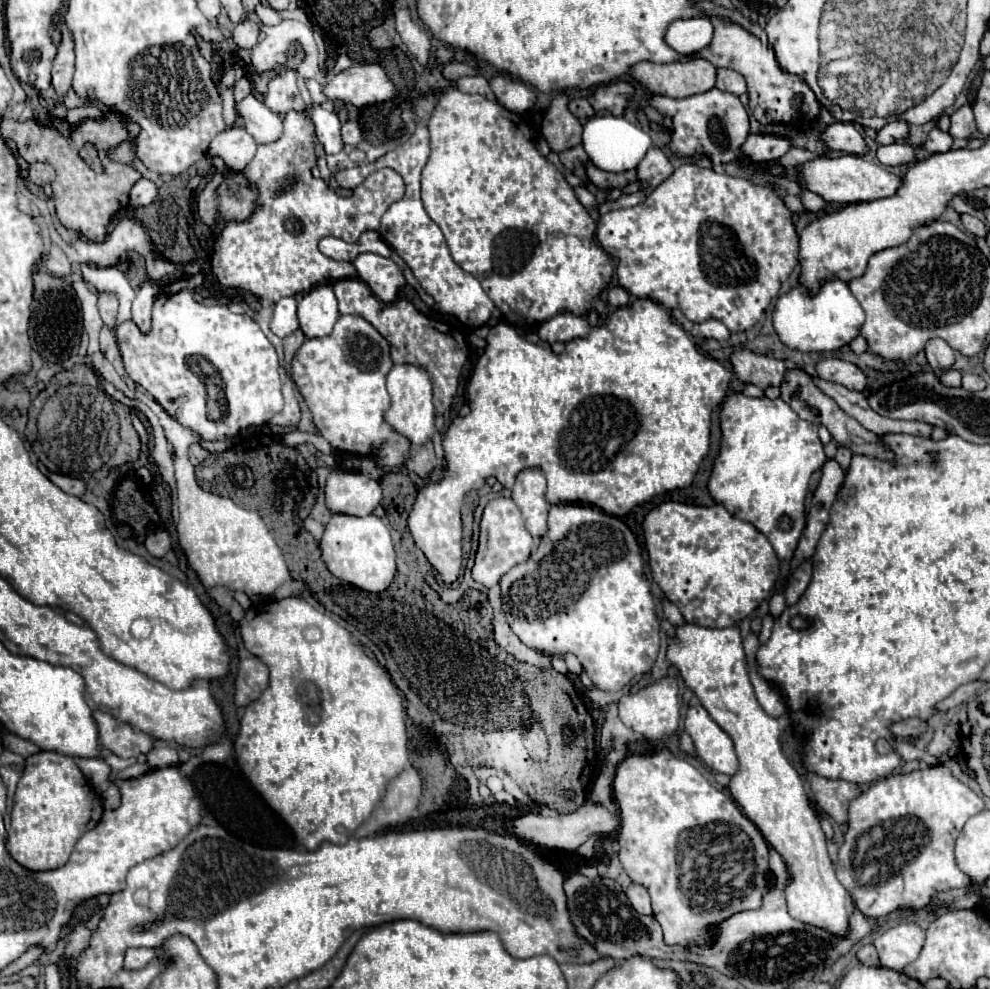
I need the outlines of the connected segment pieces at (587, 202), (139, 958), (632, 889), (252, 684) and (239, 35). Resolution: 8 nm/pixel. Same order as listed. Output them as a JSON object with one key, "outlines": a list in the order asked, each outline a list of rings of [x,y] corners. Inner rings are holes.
{"outlines":[[[[583,185],[574,188],[577,198],[588,210],[591,210],[595,205],[594,195]]],[[[128,949],[126,953],[126,969],[142,969],[148,961],[152,961],[158,955],[154,949]]],[[[632,883],[632,885],[626,889],[626,895],[628,895],[630,903],[634,905],[634,909],[636,909],[640,915],[652,915],[650,895],[648,895],[646,887],[642,887],[642,885],[638,885],[638,883]]],[[[258,657],[242,659],[238,677],[236,677],[236,695],[234,703],[238,707],[246,707],[254,703],[262,691],[268,687],[268,665],[262,663]]],[[[242,21],[236,25],[232,37],[238,47],[252,49],[258,43],[258,33],[260,33],[260,25],[256,21]]]]}

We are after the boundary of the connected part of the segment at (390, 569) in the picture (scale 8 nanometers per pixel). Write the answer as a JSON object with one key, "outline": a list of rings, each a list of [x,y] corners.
{"outline":[[[332,515],[330,523],[324,529],[320,549],[328,571],[358,589],[364,589],[370,593],[384,593],[394,581],[396,555],[394,555],[392,537],[388,527],[376,515],[368,515],[368,517]]]}

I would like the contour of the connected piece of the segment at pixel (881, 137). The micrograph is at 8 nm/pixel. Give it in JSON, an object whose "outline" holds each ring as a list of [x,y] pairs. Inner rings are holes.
{"outline":[[[894,119],[894,121],[890,121],[884,129],[878,131],[876,143],[878,143],[878,145],[890,145],[890,143],[896,143],[896,141],[904,139],[906,135],[908,135],[908,123]]]}

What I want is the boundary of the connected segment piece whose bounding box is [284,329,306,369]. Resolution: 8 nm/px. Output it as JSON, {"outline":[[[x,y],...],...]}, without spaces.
{"outline":[[[296,329],[290,337],[284,339],[284,367],[286,367],[286,369],[290,367],[290,361],[292,361],[292,357],[294,357],[294,353],[298,351],[298,347],[300,347],[304,341],[306,341],[306,335],[304,335],[300,329]]]}

